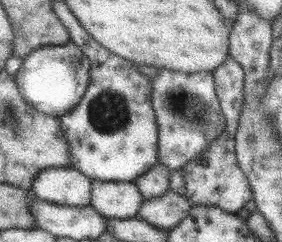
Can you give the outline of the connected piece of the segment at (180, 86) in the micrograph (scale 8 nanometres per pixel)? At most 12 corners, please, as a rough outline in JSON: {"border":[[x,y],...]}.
{"border":[[211,71],[150,83],[158,162],[180,169],[223,130]]}

